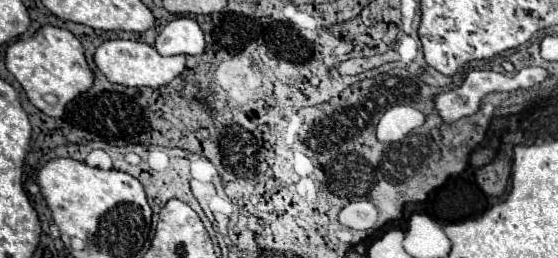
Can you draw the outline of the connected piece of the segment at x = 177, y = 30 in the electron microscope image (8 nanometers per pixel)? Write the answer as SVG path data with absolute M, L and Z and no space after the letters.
M182 16L172 20L156 38L154 48L162 56L196 56L206 48L204 32L194 18Z

